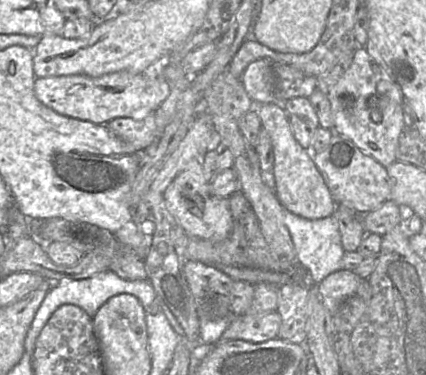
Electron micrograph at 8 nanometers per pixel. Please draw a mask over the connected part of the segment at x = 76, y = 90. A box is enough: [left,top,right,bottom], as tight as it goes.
[34,58,171,125]

